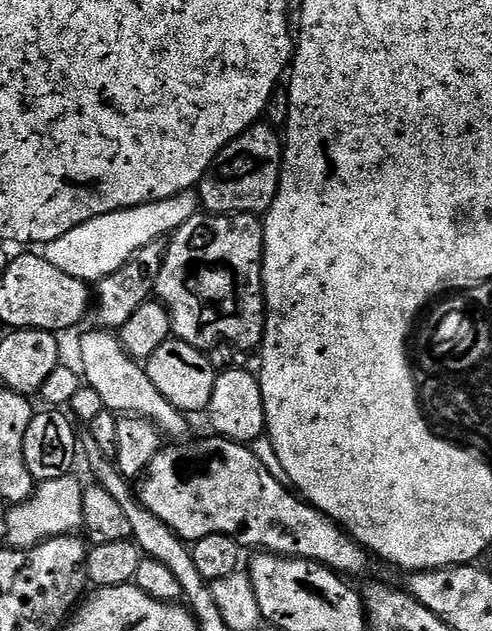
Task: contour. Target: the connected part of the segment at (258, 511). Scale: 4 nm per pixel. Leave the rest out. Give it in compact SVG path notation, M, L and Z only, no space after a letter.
M208 434L205 440L184 444L181 448L161 447L160 453L146 466L134 488L136 499L154 518L162 518L170 530L185 542L195 542L210 534L232 536L245 549L270 552L274 556L293 556L296 560L312 560L325 564L333 572L345 577L364 576L368 572L369 553L357 544L340 525L326 514L312 507L307 500L280 483L266 466L256 458L247 444L225 440L223 436Z

